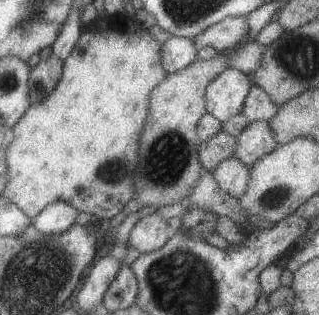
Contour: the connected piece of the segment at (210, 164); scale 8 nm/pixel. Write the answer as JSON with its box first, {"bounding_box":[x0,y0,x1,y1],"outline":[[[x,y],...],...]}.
{"bounding_box":[198,130,236,171],"outline":[[[222,130],[209,141],[202,141],[198,151],[202,167],[204,170],[215,171],[223,159],[234,157],[236,147],[236,138]]]}

